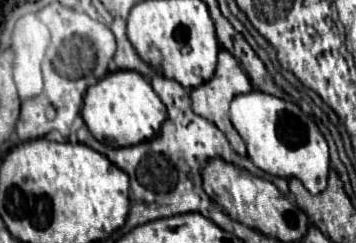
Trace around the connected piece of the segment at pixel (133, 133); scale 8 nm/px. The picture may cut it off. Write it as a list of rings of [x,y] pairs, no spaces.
[[[118,69],[114,73],[106,73],[100,81],[88,87],[82,105],[82,117],[90,133],[98,141],[110,137],[118,145],[128,147],[128,145],[148,141],[158,133],[162,121],[166,119],[166,107],[156,95],[156,91],[152,89],[152,85],[138,71]]]

